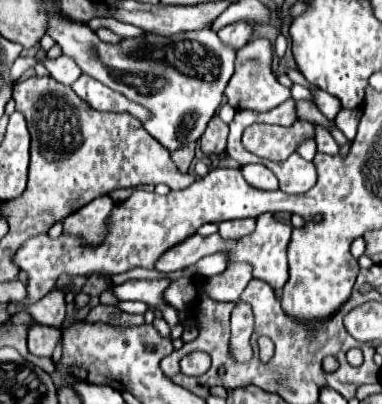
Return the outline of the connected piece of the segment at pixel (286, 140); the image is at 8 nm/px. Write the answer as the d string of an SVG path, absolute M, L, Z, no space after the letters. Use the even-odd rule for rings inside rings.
M296 120L292 128L260 124L260 158L272 162L284 162L300 140L312 136L314 136L314 126L306 120Z

